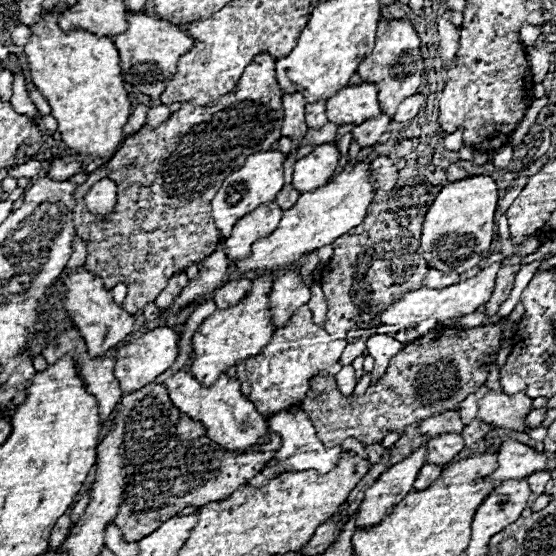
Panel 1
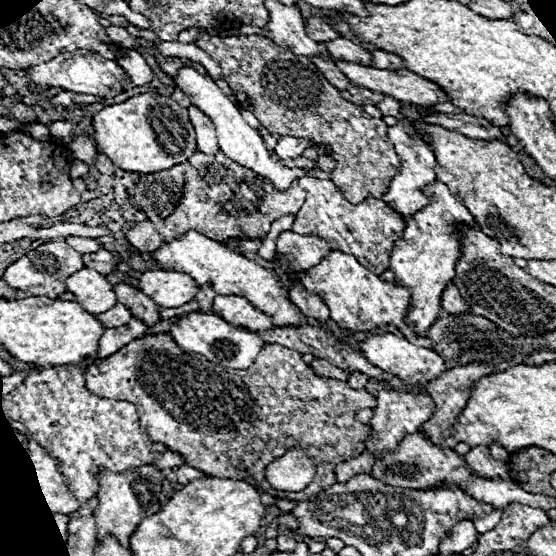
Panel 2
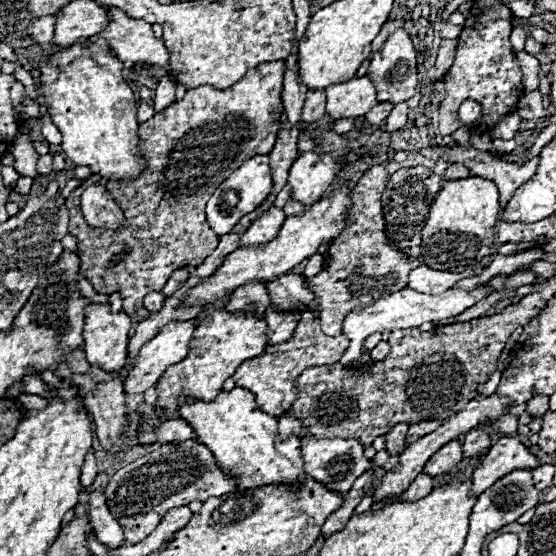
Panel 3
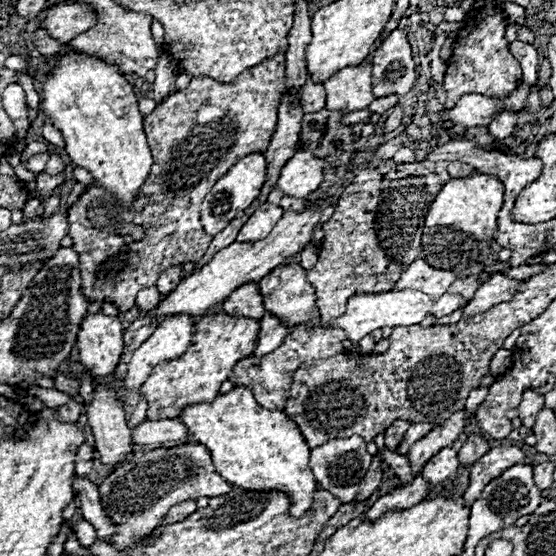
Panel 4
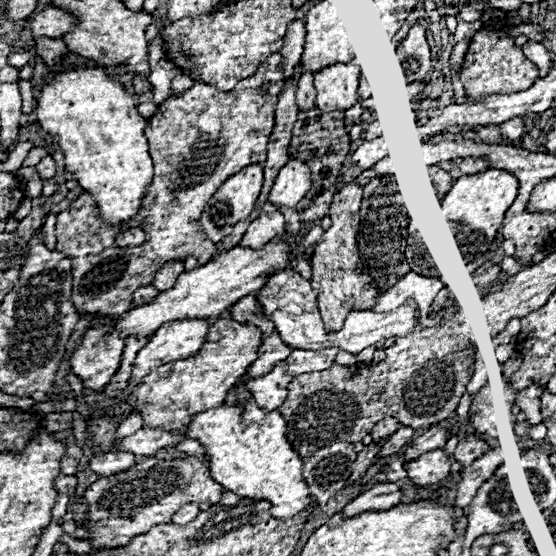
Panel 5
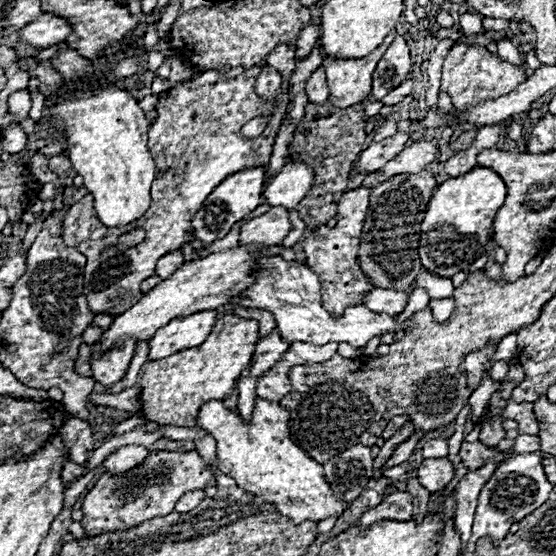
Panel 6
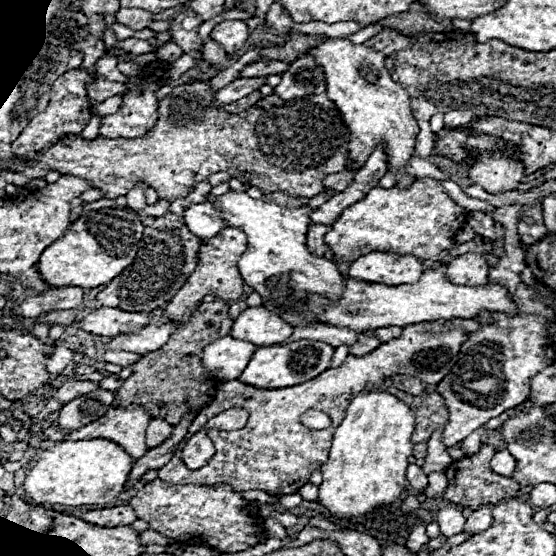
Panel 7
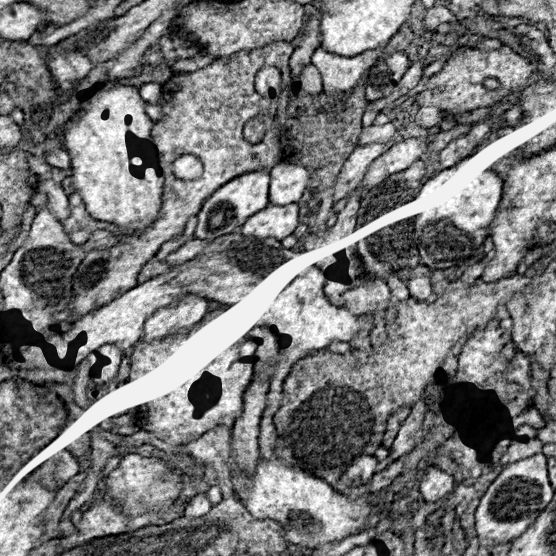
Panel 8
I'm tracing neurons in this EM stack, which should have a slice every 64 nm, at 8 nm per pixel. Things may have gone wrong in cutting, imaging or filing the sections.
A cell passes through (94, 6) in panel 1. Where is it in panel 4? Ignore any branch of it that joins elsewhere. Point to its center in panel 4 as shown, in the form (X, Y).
(65, 21)

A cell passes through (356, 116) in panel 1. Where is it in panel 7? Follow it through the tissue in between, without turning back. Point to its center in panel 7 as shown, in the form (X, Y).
(126, 426)

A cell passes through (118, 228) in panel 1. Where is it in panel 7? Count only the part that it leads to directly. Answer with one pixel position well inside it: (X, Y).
(275, 453)

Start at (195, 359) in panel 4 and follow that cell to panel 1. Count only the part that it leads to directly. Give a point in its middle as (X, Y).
(233, 335)

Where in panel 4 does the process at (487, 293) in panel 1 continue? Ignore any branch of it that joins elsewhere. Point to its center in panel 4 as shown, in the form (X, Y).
(364, 313)

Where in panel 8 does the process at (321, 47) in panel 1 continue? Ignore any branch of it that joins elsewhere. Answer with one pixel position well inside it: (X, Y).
(368, 11)

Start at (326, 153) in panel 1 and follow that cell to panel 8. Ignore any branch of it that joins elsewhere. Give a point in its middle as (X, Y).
(287, 184)

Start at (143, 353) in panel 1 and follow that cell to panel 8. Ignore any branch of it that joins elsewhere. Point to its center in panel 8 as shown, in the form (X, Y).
(186, 311)

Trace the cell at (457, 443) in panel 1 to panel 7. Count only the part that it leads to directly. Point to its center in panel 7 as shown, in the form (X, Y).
(232, 34)

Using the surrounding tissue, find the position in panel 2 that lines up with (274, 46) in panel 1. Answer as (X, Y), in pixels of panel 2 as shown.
(71, 382)

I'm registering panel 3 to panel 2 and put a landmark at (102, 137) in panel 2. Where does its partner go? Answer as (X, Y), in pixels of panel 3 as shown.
(478, 183)

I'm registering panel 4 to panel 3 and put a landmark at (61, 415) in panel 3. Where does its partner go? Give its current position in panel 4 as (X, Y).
(54, 414)

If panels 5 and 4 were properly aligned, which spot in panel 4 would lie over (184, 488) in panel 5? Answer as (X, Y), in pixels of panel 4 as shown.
(185, 479)

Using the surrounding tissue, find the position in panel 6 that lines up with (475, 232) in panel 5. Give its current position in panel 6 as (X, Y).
(466, 238)

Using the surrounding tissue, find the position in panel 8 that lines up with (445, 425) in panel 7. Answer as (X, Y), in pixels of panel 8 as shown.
(58, 219)

